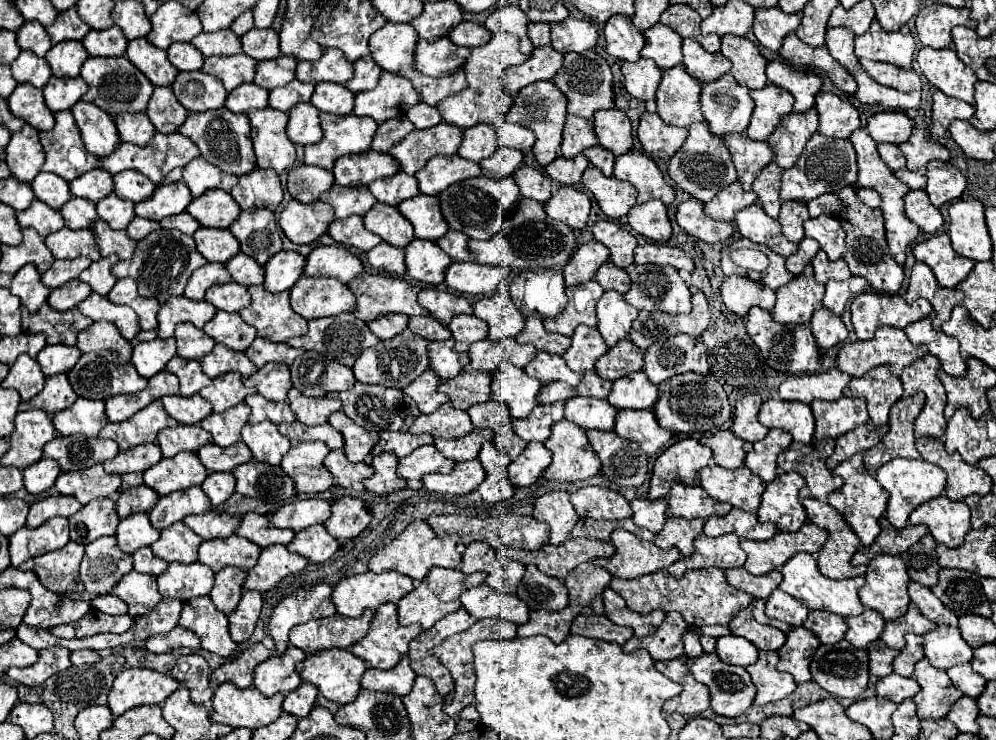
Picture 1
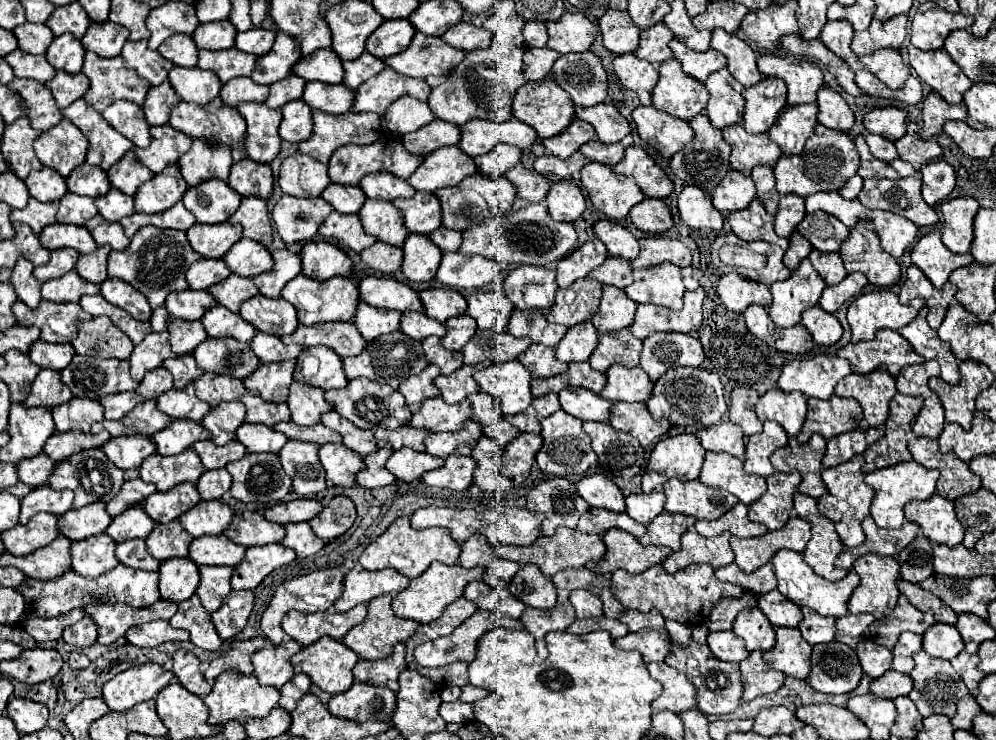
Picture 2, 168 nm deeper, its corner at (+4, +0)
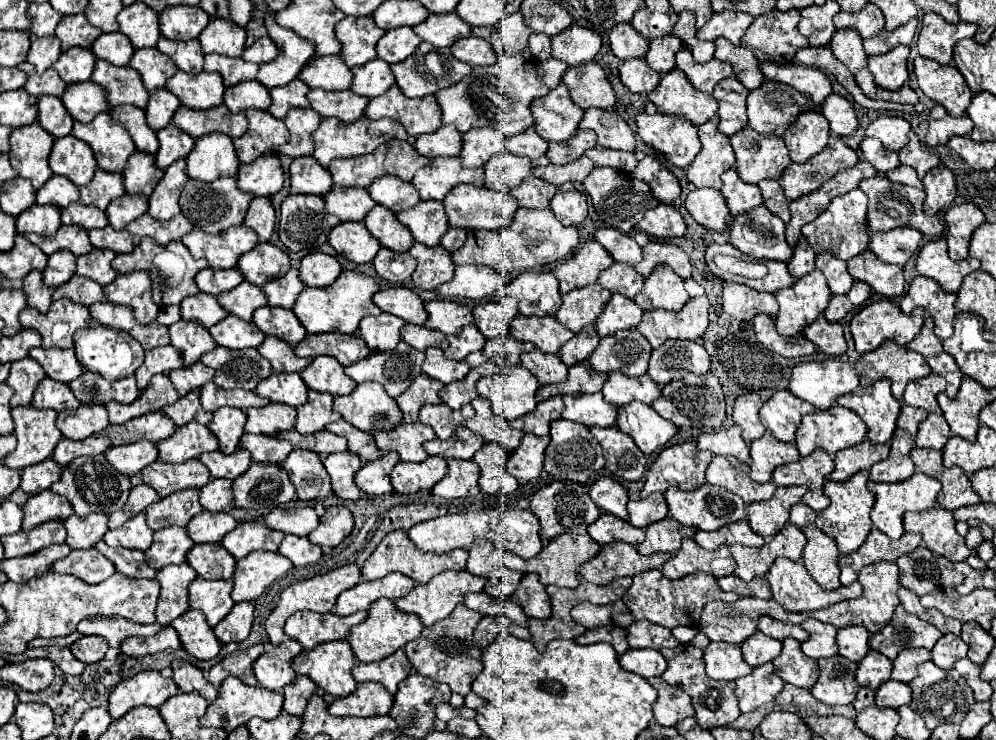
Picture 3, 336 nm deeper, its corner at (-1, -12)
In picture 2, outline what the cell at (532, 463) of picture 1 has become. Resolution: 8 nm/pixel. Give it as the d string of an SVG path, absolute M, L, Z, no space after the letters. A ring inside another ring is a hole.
M520 434L512 446L508 446L504 450L504 462L502 462L502 474L508 476L510 480L526 474L532 464L534 458L538 454L538 450L542 448L542 438L536 434Z

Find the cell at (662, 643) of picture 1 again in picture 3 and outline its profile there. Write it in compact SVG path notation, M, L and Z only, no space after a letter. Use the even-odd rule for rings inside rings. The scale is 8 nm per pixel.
M627 650L623 656L619 656L619 664L623 670L639 674L643 678L661 676L667 668L667 662L661 652L657 650Z

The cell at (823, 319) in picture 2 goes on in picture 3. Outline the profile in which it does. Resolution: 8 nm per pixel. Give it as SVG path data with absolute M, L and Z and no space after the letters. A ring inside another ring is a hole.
M823 314L813 324L805 326L803 334L805 334L805 338L809 338L825 354L841 356L847 350L841 324L839 322L827 322L823 318Z

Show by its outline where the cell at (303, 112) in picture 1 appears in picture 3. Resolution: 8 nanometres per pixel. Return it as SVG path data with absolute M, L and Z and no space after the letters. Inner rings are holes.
M291 108L287 112L287 116L283 118L283 122L289 128L289 142L283 144L281 148L277 148L279 154L287 154L291 158L299 158L299 156L311 156L313 154L313 130L317 130L317 126L321 124L321 116L317 112L313 112L311 108Z

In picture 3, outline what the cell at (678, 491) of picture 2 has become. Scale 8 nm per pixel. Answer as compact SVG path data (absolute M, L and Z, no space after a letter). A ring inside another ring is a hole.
M709 482L695 490L669 488L665 492L665 498L669 504L669 516L673 520L681 522L683 526L695 526L699 530L717 530L721 526L727 526L731 522L745 518L745 502L737 494L733 494L721 486L713 486Z

